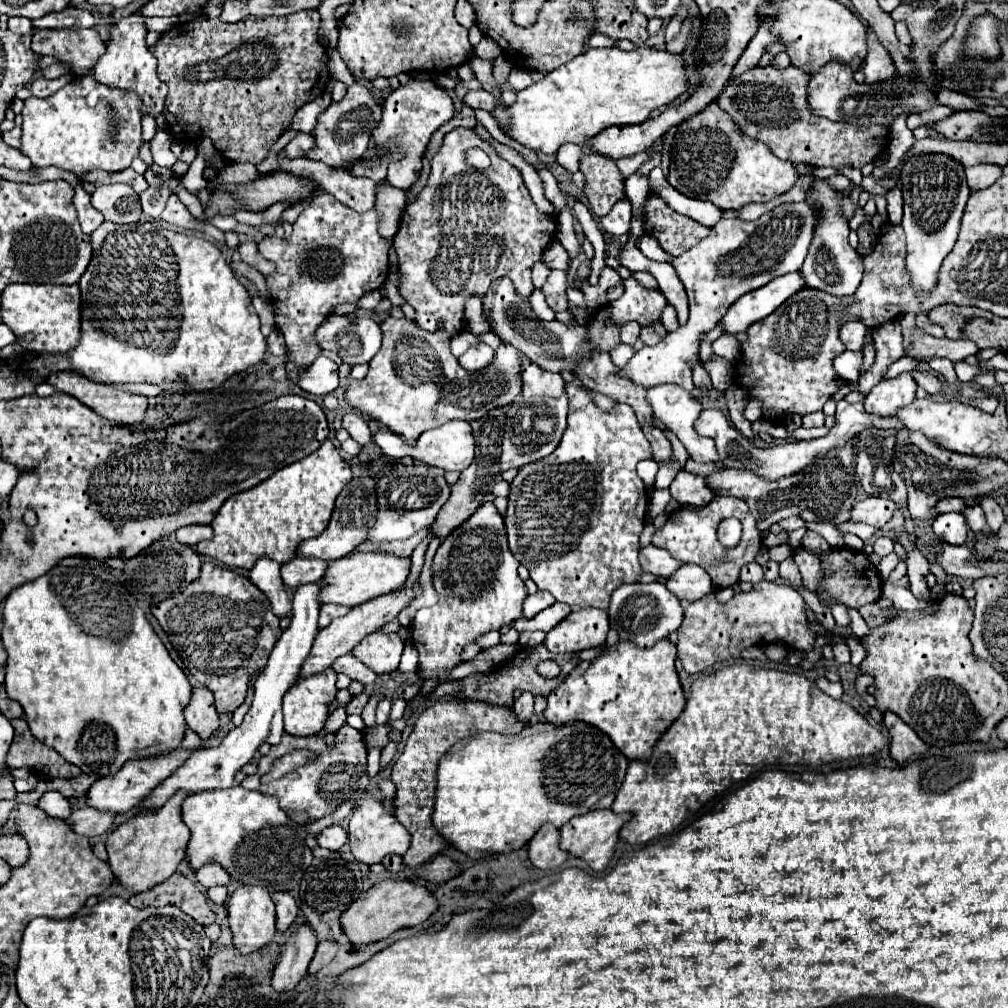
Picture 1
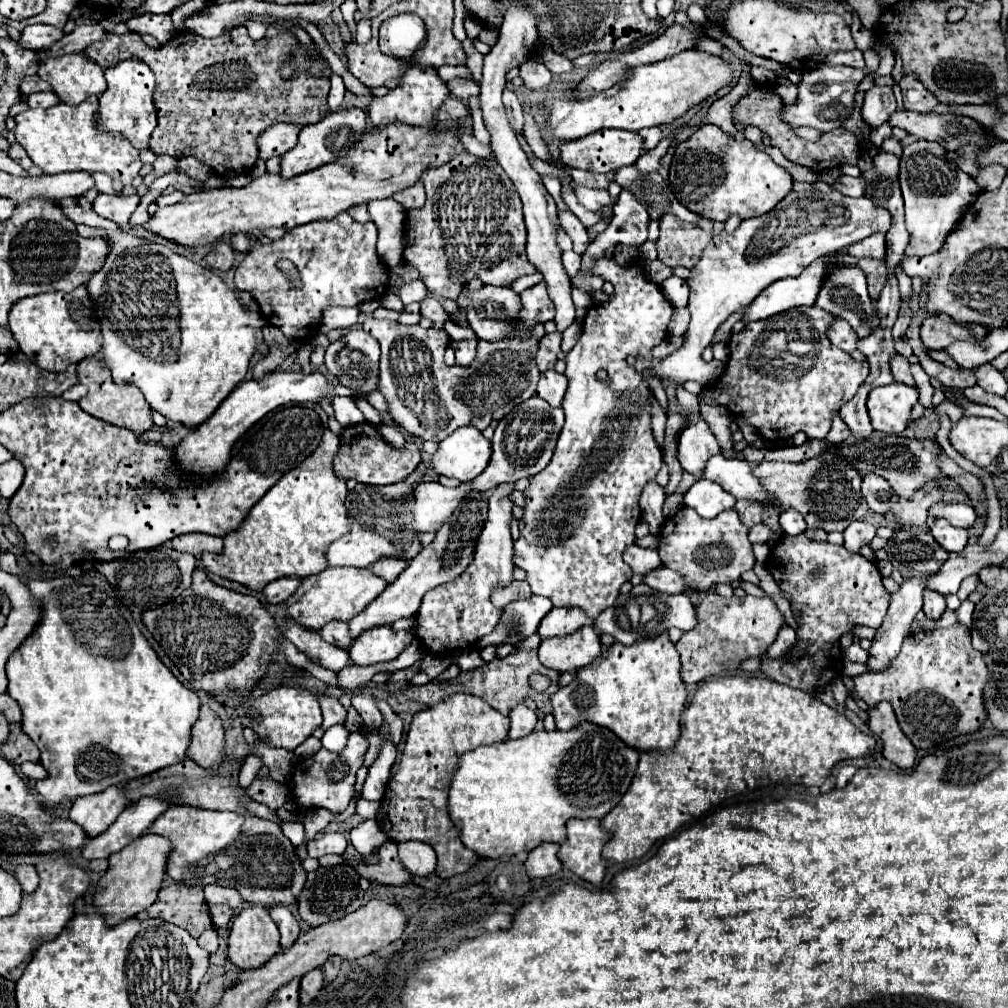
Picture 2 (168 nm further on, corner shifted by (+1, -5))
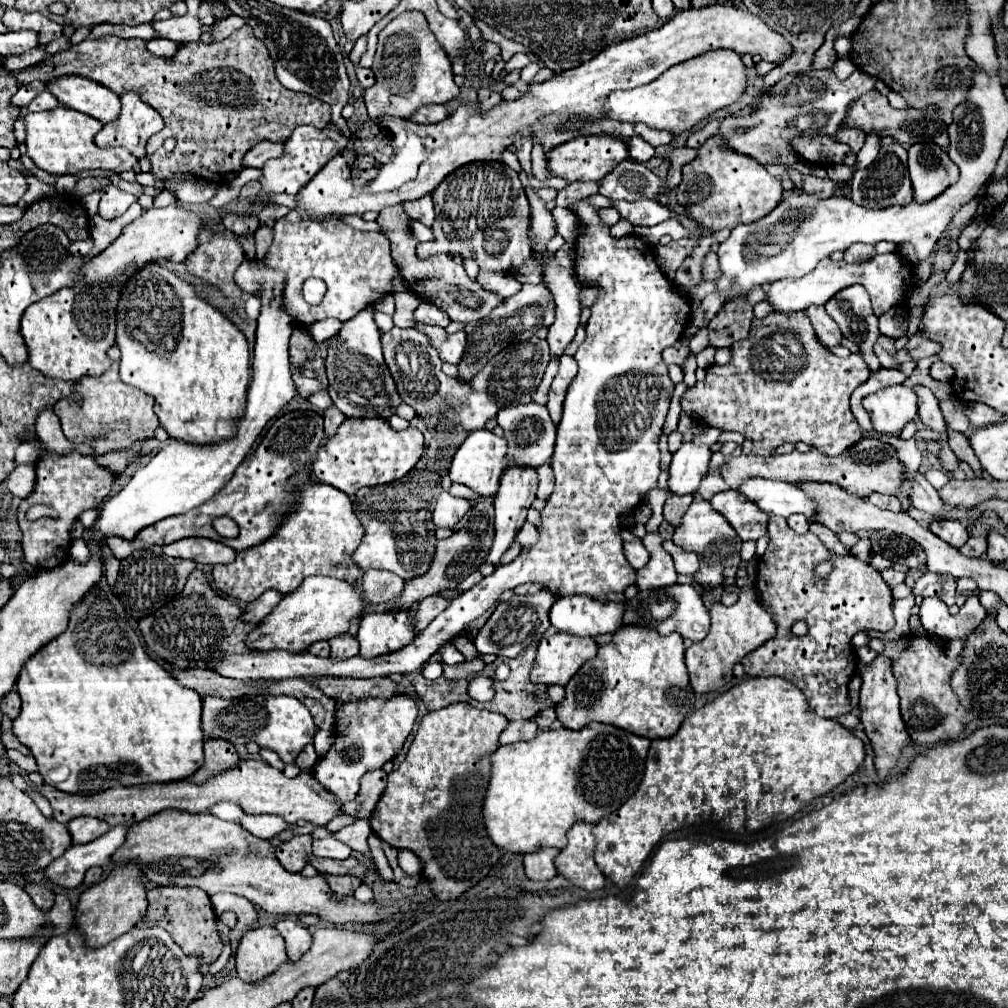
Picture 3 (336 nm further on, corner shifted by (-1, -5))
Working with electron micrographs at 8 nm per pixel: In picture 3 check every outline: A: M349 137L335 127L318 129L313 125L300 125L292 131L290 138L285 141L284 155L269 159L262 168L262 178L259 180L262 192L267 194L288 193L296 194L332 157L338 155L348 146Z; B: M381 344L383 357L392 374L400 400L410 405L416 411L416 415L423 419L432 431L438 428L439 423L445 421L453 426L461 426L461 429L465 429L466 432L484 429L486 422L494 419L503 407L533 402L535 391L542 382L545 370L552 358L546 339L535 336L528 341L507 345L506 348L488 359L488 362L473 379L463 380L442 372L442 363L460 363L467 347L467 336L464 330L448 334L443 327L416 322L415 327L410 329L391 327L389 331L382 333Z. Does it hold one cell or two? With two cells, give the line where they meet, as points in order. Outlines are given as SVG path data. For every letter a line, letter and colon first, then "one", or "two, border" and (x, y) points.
A: one
B: two, border (414, 328), (421, 330), (429, 338), (429, 341), (436, 349), (436, 353), (443, 361)

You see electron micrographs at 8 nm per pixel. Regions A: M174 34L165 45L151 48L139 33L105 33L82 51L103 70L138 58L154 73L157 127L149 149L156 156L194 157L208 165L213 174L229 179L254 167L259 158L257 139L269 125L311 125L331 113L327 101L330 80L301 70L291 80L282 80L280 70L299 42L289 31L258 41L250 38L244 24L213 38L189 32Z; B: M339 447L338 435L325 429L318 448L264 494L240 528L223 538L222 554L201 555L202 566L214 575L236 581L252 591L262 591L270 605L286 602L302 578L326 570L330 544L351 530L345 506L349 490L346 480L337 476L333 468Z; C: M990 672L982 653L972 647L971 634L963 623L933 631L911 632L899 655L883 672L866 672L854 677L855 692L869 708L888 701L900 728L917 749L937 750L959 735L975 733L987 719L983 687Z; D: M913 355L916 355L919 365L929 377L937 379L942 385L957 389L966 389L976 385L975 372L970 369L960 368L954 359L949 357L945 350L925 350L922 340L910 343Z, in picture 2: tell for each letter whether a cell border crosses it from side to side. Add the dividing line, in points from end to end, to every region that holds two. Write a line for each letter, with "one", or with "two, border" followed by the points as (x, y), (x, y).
A: one
B: two, border (301, 578), (293, 575), (282, 576), (272, 580), (262, 591)
C: one
D: two, border (927, 353), (935, 360), (947, 366), (959, 368)

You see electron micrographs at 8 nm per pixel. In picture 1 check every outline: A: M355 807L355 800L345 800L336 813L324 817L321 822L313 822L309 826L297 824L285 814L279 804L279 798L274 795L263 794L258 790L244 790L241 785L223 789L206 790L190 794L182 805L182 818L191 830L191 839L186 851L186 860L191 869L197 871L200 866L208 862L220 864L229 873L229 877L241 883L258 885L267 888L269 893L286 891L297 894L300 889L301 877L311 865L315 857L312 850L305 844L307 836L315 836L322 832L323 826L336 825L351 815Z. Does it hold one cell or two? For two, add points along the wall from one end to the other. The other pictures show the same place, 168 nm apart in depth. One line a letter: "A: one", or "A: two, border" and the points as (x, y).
A: one

